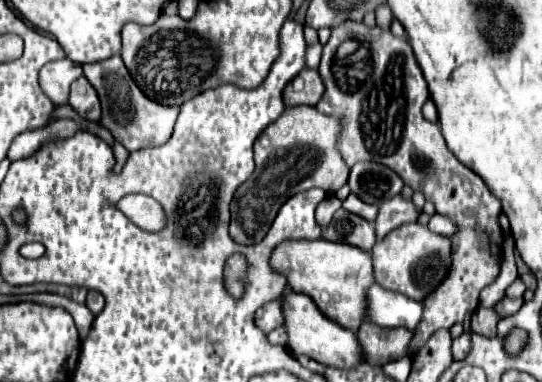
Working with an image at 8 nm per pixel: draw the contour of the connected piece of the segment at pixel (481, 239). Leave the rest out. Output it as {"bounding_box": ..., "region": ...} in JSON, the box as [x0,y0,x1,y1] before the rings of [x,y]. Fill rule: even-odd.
{"bounding_box":[316,20,502,352],"region":[[[346,20],[332,28],[318,72],[326,92],[316,108],[342,120],[344,128],[338,148],[342,148],[346,164],[354,166],[362,160],[388,164],[402,176],[404,184],[422,190],[426,200],[434,202],[436,212],[450,216],[460,228],[452,238],[454,268],[450,276],[430,300],[424,300],[426,312],[422,324],[414,330],[414,344],[410,346],[410,352],[416,352],[438,328],[448,330],[456,322],[464,322],[466,312],[478,306],[480,290],[498,276],[502,258],[498,214],[502,212],[502,204],[484,180],[448,150],[440,126],[422,116],[428,86],[408,38],[396,38],[378,24],[368,26],[366,22]]]}

